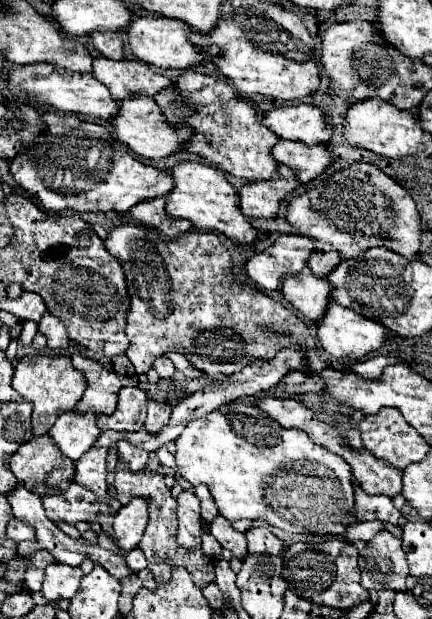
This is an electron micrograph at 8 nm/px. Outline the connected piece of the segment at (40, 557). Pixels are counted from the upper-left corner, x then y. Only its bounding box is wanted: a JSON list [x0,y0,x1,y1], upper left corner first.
[26,550,56,568]

